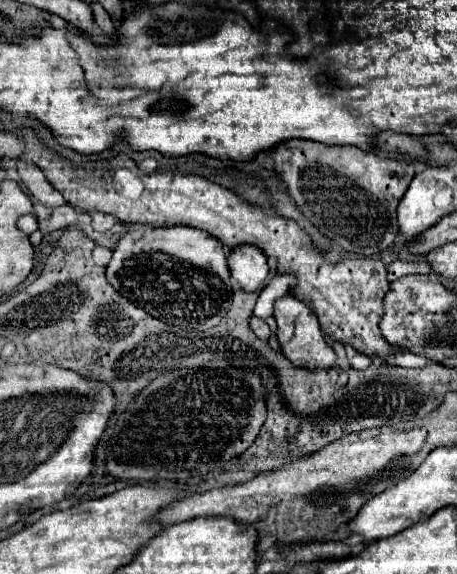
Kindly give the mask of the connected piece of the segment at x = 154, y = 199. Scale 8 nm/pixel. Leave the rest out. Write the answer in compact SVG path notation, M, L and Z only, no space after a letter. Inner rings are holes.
M25 131L25 147L27 151L21 155L21 161L27 163L35 163L41 167L41 171L45 173L47 181L63 193L63 197L67 199L67 203L71 203L73 207L79 207L83 211L101 211L101 213L109 213L115 215L117 219L125 221L125 223L143 223L143 225L153 225L153 227L161 227L161 225L189 225L189 227L197 227L203 229L207 233L213 233L213 237L217 237L223 245L227 245L229 249L243 245L243 243L251 243L261 247L261 251L265 251L267 257L277 257L277 273L293 273L297 277L297 287L293 289L293 295L297 295L301 301L309 303L311 309L315 309L317 319L321 323L321 329L325 335L341 341L341 343L351 343L357 351L365 353L365 355L383 355L383 357L391 357L393 353L399 351L399 347L389 347L383 339L381 339L381 331L379 331L379 319L381 319L381 303L385 297L385 291L389 291L389 281L387 281L387 269L381 261L375 259L357 259L357 261L341 261L337 265L329 263L323 259L321 253L315 253L315 245L311 243L309 235L291 219L281 219L281 217L269 217L265 215L261 209L251 207L249 203L241 203L241 199L237 199L237 195L231 195L231 191L225 191L223 187L217 187L215 183L209 183L207 179L201 179L197 175L171 175L171 173L157 173L157 175L145 175L129 157L119 155L107 163L87 163L87 165L73 165L71 161L55 155L51 149L43 147L39 143L39 139L33 135L33 131ZM137 180L145 185L145 189L137 189Z

